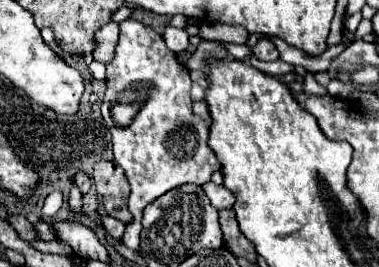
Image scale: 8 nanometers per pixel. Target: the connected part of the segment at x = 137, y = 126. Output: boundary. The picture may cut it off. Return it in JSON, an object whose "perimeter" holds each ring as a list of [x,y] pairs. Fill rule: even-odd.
{"perimeter":[[[125,20],[121,22],[121,34],[119,42],[115,48],[115,58],[113,62],[107,64],[107,92],[105,100],[101,104],[101,114],[105,124],[111,130],[111,142],[113,142],[113,156],[115,162],[123,168],[129,184],[131,184],[131,196],[129,196],[129,210],[133,214],[133,222],[127,224],[123,244],[131,250],[139,250],[141,246],[141,216],[143,208],[169,192],[171,188],[177,188],[181,184],[205,184],[211,180],[211,174],[219,170],[219,160],[215,152],[209,148],[209,126],[191,110],[193,100],[191,100],[191,78],[187,68],[183,68],[177,62],[177,54],[171,52],[163,40],[161,34],[157,34],[153,28],[143,26],[141,22],[135,20]],[[113,106],[133,106],[137,108],[135,116],[131,118],[131,124],[121,126],[113,118],[111,108]]]}

